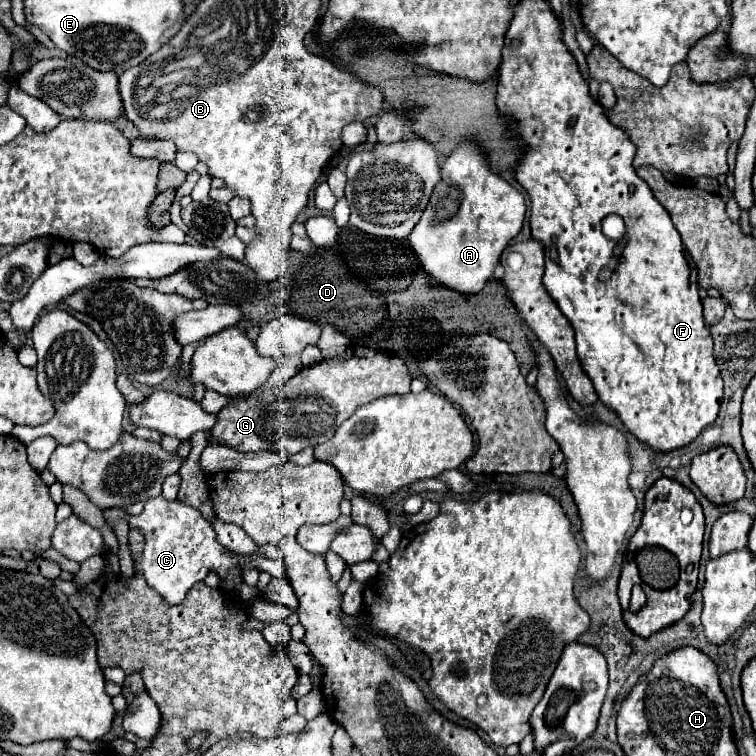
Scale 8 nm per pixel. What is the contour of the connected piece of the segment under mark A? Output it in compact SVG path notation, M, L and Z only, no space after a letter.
M460 141L454 153L442 163L442 181L436 185L420 223L408 235L408 245L418 255L424 271L430 273L440 285L460 293L478 293L492 277L494 265L498 263L502 251L520 233L524 213L524 197L490 169L488 157L480 153L480 145L472 145L472 141Z

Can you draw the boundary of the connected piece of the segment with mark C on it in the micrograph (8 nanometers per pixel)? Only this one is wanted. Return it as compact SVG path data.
M162 495L154 497L146 501L144 511L140 515L132 515L128 523L130 527L138 527L146 539L142 561L136 569L144 575L148 587L166 601L166 605L182 603L186 593L202 581L208 571L216 571L224 577L226 571L236 565L230 553L224 553L224 547L216 541L216 533L202 513L180 499L168 501Z

